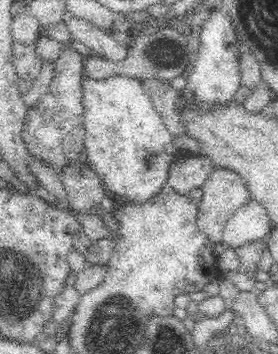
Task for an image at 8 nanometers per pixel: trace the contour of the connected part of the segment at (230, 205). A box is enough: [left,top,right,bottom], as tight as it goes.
[197,167,251,242]

